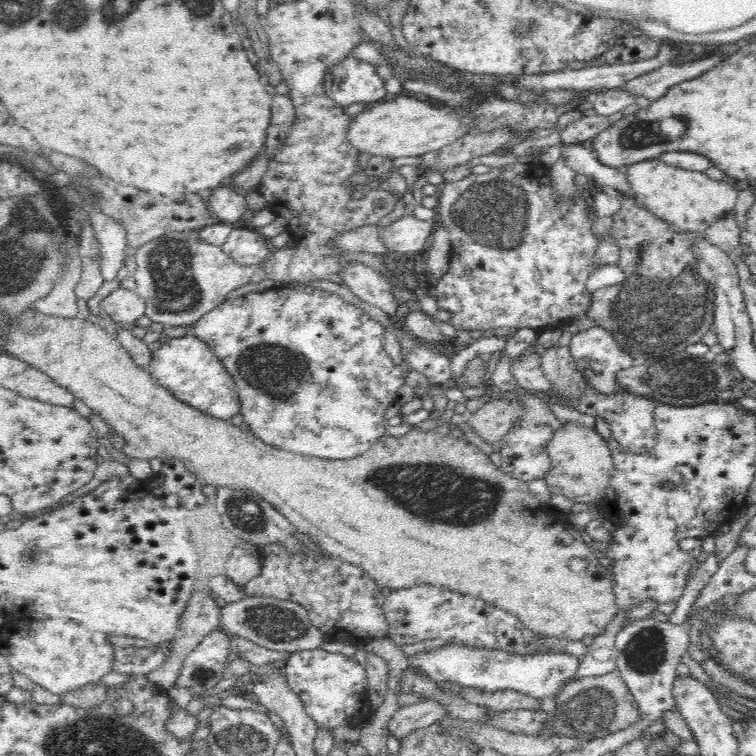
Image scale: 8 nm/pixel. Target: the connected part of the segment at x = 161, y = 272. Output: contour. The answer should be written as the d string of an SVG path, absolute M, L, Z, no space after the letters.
M199 229L168 232L140 246L134 255L138 265L133 275L136 281L135 291L145 302L145 315L152 322L160 322L165 327L182 326L182 328L190 328L190 331L204 314L218 308L232 290L246 286L251 282L254 273L262 268L258 265L241 266L237 264L223 251L223 247L204 242L204 239L200 238Z

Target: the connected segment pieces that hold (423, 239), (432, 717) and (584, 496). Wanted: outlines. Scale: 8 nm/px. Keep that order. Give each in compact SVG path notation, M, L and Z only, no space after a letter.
M406 215L389 226L378 227L378 238L384 241L388 251L398 251L412 257L429 247L437 223L437 220L420 220L414 215Z
M422 700L400 707L388 720L388 730L400 739L414 730L440 722L446 715L447 710L435 700Z
M564 422L562 428L558 428L552 434L552 440L546 442L546 448L544 449L548 451L548 457L550 457L552 464L551 472L544 479L546 480L548 489L553 494L562 495L575 503L594 503L605 498L613 471L615 470L615 463L609 444L595 428Z

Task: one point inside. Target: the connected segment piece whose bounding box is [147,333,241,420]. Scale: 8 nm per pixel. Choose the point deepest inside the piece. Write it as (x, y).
(186, 366)

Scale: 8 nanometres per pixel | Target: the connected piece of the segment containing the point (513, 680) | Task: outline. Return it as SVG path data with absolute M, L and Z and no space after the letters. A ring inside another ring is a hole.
M450 644L410 655L409 664L417 666L435 682L449 680L461 686L490 692L510 688L539 699L549 694L556 694L564 683L575 678L576 671L579 669L578 657L565 651L510 654L503 650Z

